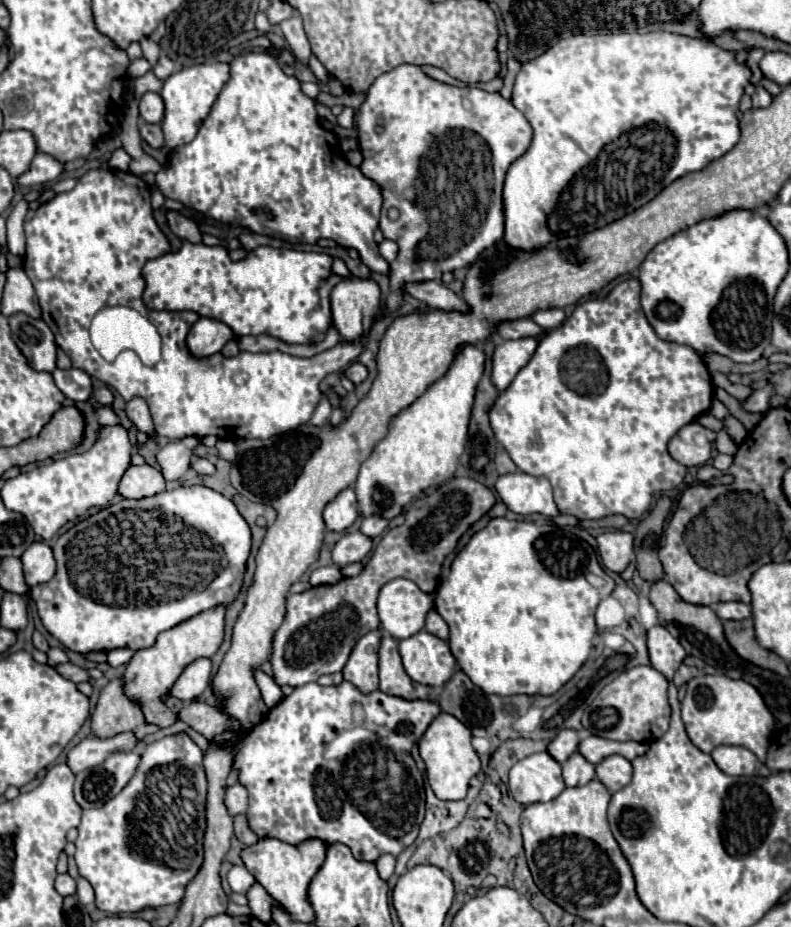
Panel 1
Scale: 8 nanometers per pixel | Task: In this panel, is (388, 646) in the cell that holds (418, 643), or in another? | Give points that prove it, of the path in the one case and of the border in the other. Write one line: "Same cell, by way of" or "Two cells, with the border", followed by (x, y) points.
Two cells, with the border (398, 641), (399, 654), (401, 655), (405, 672), (415, 682), (432, 686), (439, 690)

